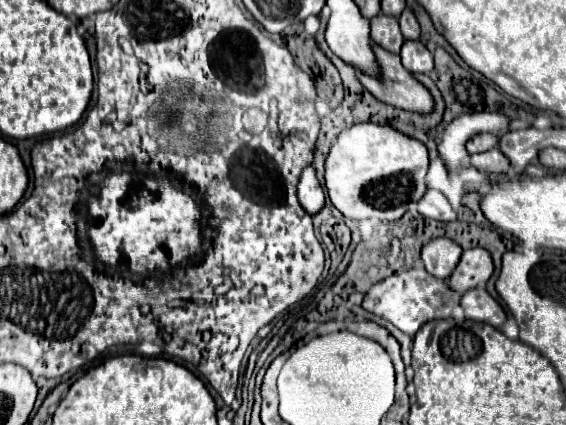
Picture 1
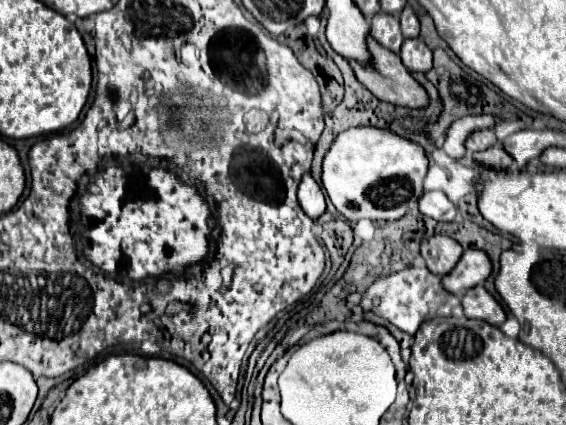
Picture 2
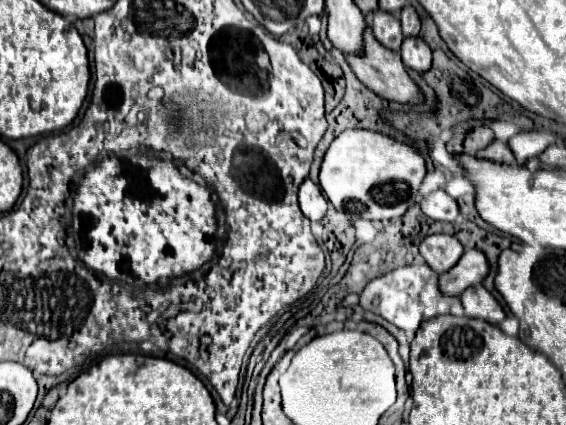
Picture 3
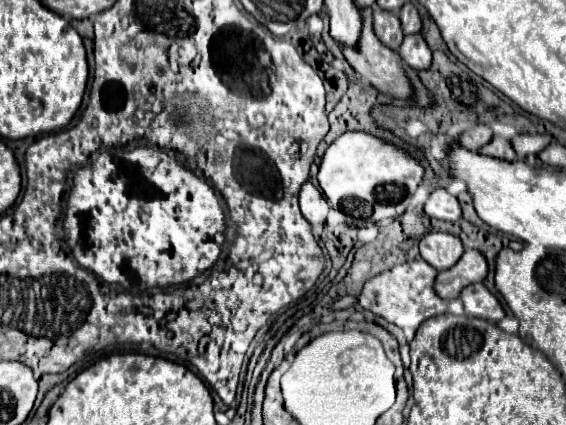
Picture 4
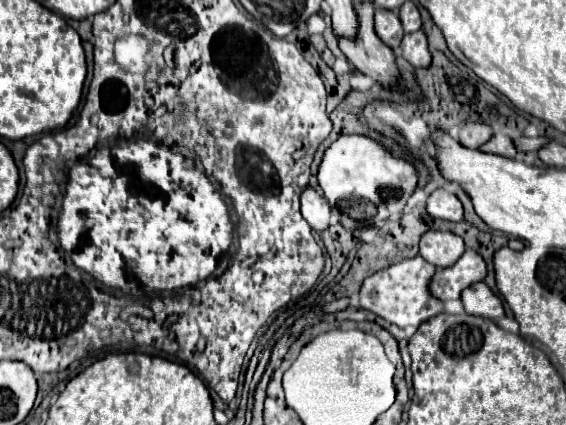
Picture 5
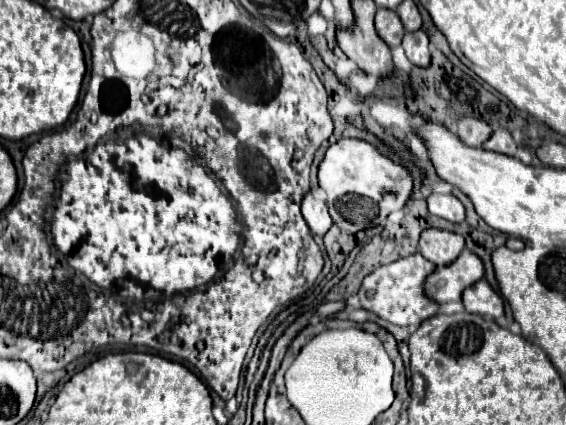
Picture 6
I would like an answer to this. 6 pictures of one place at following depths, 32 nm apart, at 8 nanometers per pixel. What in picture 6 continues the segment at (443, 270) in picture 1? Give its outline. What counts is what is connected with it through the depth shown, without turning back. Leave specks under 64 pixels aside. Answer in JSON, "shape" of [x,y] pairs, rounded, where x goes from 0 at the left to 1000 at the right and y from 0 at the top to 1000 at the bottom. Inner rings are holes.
{"shape":[[[756,536],[742,555],[742,598],[770,626],[792,626],[820,588],[820,560],[792,541]]]}

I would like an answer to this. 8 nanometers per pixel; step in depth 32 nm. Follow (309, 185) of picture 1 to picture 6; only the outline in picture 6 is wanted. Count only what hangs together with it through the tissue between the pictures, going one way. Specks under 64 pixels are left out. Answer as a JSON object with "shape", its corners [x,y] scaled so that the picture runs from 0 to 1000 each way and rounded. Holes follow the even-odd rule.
{"shape":[[[544,452],[537,461],[537,471],[534,471],[534,508],[544,522],[548,541],[555,551],[562,551],[562,555],[580,546],[580,536],[587,532],[587,513],[580,504],[580,485],[569,471],[555,466],[551,452]]]}

